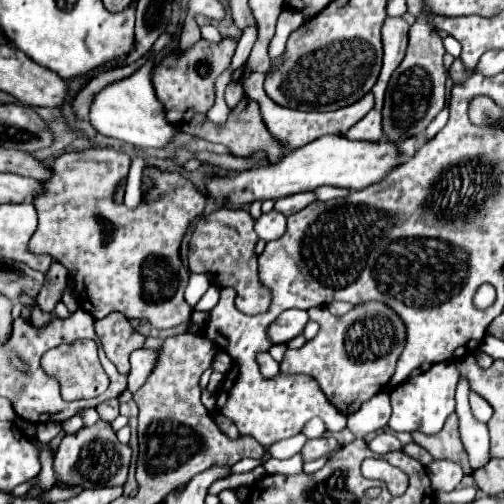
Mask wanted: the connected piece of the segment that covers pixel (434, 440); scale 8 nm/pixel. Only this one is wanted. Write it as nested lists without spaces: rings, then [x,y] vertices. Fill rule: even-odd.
[[[455,412],[447,418],[444,428],[436,436],[426,436],[420,432],[414,432],[414,442],[426,448],[434,458],[452,460],[466,468],[466,452],[462,450],[462,442],[459,435],[459,421]]]

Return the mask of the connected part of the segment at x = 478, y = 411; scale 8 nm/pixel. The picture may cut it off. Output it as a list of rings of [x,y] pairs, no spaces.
[[[470,392],[470,406],[474,410],[474,416],[480,420],[480,422],[488,422],[490,416],[492,416],[492,406],[476,392]]]

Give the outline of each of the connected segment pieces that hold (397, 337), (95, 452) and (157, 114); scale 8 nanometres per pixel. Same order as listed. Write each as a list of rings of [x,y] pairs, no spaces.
[[[384,302],[356,304],[344,316],[334,316],[326,306],[318,306],[310,308],[308,316],[320,324],[318,334],[302,348],[286,350],[280,370],[284,374],[314,376],[326,398],[342,414],[350,416],[390,382],[406,342],[404,322]]]
[[[102,420],[92,428],[84,426],[76,434],[66,434],[62,438],[54,458],[54,472],[69,485],[84,486],[90,490],[104,486],[124,486],[128,478],[130,460],[132,460],[132,448],[128,444],[120,444],[112,426]]]
[[[148,60],[132,76],[112,82],[112,84],[104,86],[98,94],[94,94],[88,118],[90,118],[90,124],[102,136],[116,138],[116,140],[122,140],[136,148],[146,150],[146,148],[164,148],[168,144],[168,140],[172,140],[172,136],[178,132],[178,128],[166,120],[162,104],[158,102],[158,98],[154,94],[150,70],[152,70],[152,62]]]

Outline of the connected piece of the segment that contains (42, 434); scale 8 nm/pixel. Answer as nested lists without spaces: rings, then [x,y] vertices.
[[[46,422],[46,424],[40,424],[38,426],[38,442],[44,442],[44,444],[48,444],[58,432],[62,430],[62,426],[60,424],[54,424],[54,422]]]

